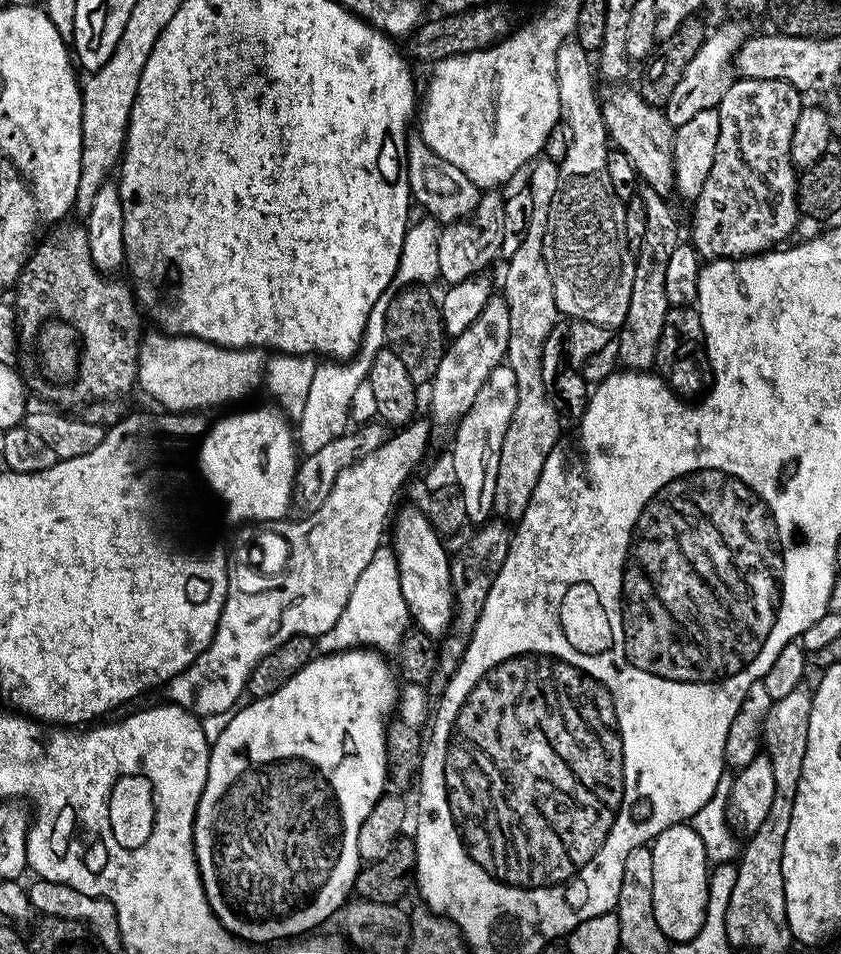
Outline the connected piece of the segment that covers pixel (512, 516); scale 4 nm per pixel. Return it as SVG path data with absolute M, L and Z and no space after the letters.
M540 158L531 165L532 177L526 181L526 187L534 198L534 212L530 218L529 226L525 229L525 237L514 255L506 260L508 269L504 272L504 289L502 295L508 303L510 310L510 342L506 363L514 370L514 378L518 382L518 406L514 406L514 418L510 418L510 426L506 430L506 438L502 438L502 450L498 462L498 478L494 486L494 498L491 507L496 507L496 512L505 521L519 521L526 510L530 498L534 494L534 486L538 486L538 478L544 472L546 458L552 448L557 447L560 436L561 413L556 411L556 403L548 394L548 387L542 378L542 354L546 346L546 337L558 322L556 303L554 302L554 286L550 282L550 270L546 266L544 257L544 241L550 227L550 217L554 212L557 196L560 194L560 166L546 158Z

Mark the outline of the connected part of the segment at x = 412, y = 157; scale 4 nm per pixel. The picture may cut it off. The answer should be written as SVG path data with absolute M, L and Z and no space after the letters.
M418 134L409 135L407 142L407 182L413 201L417 201L431 219L444 226L472 215L482 195L479 185L471 182L458 166L438 158Z

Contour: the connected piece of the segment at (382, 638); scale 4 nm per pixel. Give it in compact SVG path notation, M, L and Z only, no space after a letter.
M381 546L376 551L376 556L370 558L370 566L362 570L358 582L354 582L354 590L350 590L346 610L342 610L338 622L334 622L334 626L326 630L326 634L318 637L318 648L324 654L348 652L352 648L371 648L381 654L395 653L408 631L410 617L406 598L402 598L396 554L391 547Z

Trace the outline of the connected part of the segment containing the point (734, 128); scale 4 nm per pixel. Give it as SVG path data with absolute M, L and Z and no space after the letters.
M733 79L732 85L726 90L718 105L720 117L718 118L718 150L714 150L714 166L710 166L710 174L706 174L706 186L702 186L701 194L694 201L696 210L692 214L692 237L690 243L696 253L705 261L726 260L729 258L743 258L745 256L758 256L762 252L775 249L783 245L784 240L796 228L796 223L802 220L802 213L796 201L796 181L798 170L792 165L790 158L790 137L794 135L794 122L798 122L798 114L802 107L802 94L793 84L784 80L746 80Z

